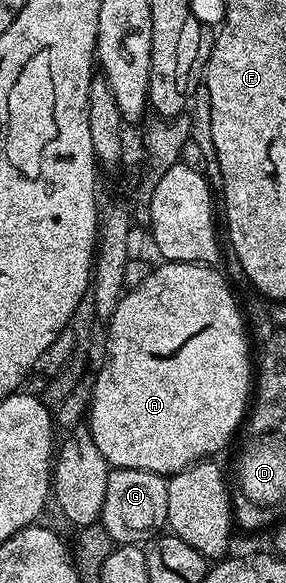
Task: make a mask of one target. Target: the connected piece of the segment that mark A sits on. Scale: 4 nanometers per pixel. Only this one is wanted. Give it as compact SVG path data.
M162 262L151 271L150 277L140 286L129 289L122 296L118 309L108 321L110 327L110 357L102 368L102 373L92 384L92 395L88 400L88 427L94 445L106 460L107 465L114 468L139 468L145 472L159 474L173 474L181 472L183 468L201 461L203 458L213 457L234 436L238 427L243 427L248 416L248 405L252 400L252 344L246 341L248 324L244 319L244 312L238 309L226 280L213 267L205 264L187 264L185 262Z

